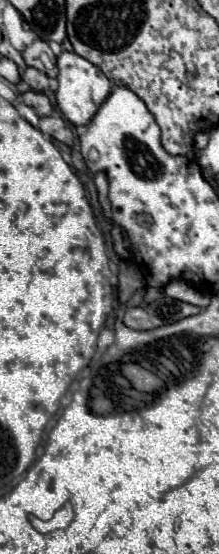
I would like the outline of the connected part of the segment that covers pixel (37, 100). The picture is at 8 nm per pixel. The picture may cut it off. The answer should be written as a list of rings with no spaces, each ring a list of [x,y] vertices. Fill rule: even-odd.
[[[25,91],[21,97],[23,97],[23,103],[29,105],[29,107],[33,107],[35,113],[37,113],[39,117],[43,117],[43,115],[51,115],[51,113],[53,113],[53,109],[51,109],[51,101],[47,99],[45,93],[39,93],[39,91]]]

